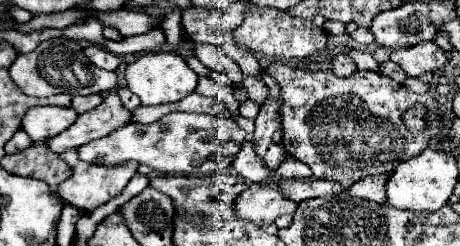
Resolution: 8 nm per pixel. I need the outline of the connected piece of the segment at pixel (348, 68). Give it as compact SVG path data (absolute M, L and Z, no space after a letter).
M338 55L334 61L332 61L332 71L338 75L338 77L352 77L352 73L358 71L356 63L348 57L348 55Z

